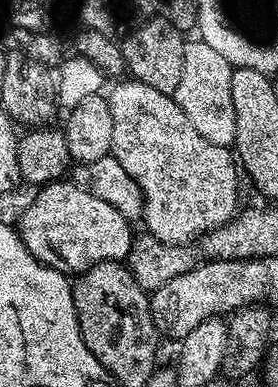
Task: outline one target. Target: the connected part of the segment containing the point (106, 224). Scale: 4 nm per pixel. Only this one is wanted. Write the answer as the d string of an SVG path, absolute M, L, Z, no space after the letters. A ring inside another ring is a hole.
M72 179L51 181L37 193L40 194L25 207L18 224L20 238L34 259L59 273L79 275L103 261L123 262L127 258L134 232L122 211L114 211L110 203L90 195Z

